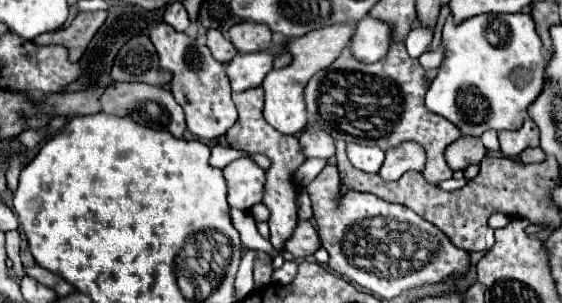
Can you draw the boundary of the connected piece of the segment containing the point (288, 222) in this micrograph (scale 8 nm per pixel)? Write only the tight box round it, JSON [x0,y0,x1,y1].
[226,88,304,248]

